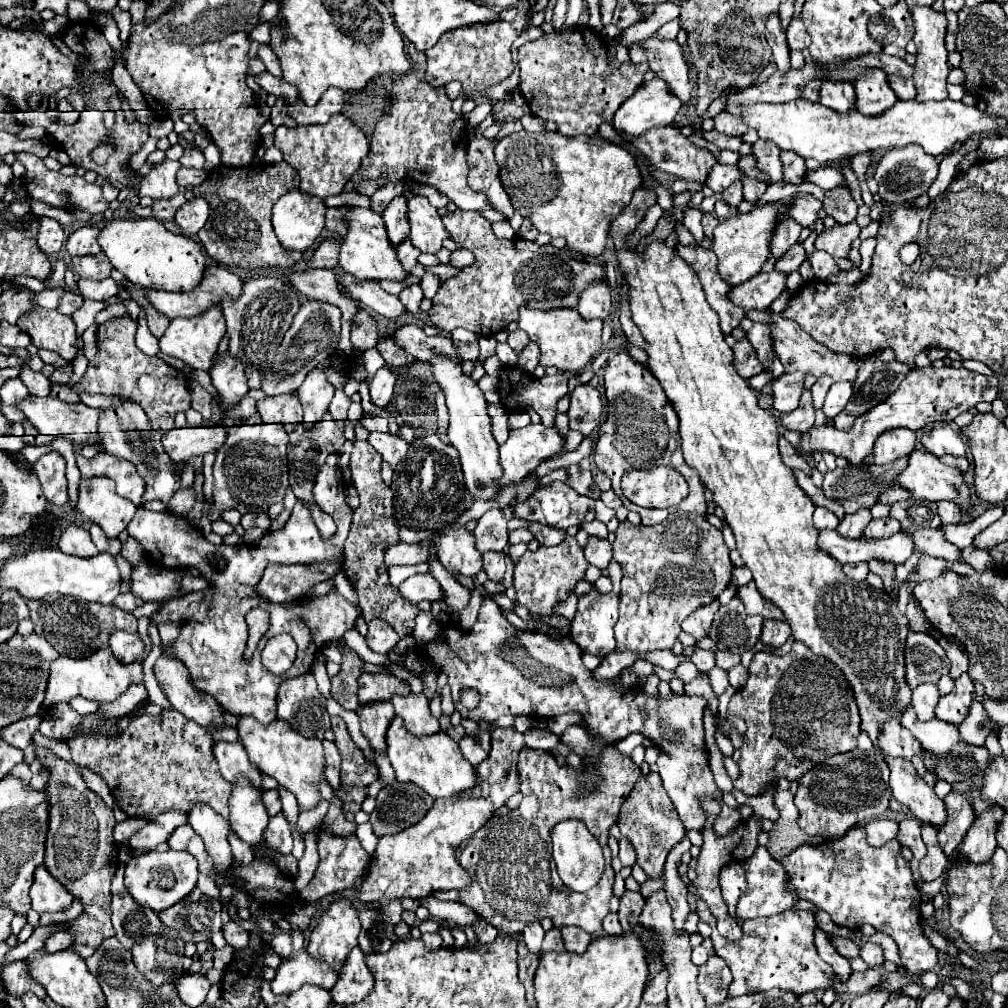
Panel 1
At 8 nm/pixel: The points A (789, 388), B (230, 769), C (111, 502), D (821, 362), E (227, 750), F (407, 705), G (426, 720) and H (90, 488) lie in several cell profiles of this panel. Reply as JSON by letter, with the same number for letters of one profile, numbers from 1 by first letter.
{"A":1,"B":2,"C":3,"D":4,"E":2,"F":5,"G":5,"H":3}

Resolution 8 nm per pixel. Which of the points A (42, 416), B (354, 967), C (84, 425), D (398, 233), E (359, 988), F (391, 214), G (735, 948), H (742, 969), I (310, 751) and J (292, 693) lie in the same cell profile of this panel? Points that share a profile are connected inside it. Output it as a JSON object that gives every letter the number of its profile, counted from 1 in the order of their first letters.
{"A":1,"B":2,"C":1,"D":3,"E":2,"F":3,"G":4,"H":4,"I":5,"J":6}

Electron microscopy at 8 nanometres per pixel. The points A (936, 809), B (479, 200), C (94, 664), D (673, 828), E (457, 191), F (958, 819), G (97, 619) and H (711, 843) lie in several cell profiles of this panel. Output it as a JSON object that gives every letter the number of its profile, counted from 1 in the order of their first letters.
{"A":1,"B":2,"C":3,"D":4,"E":2,"F":5,"G":6,"H":7}

